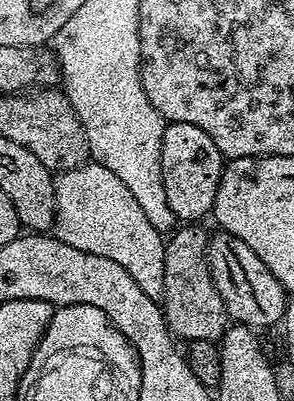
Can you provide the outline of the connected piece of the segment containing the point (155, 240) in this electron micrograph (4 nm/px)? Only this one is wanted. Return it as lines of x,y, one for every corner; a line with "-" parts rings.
90,161
73,170
62,170
56,175
55,237
79,252
91,252
91,256
107,256
115,260
147,292
147,296
160,300
163,296
163,260
166,239
158,230
151,228
147,212
139,208
135,196
125,187
115,172

